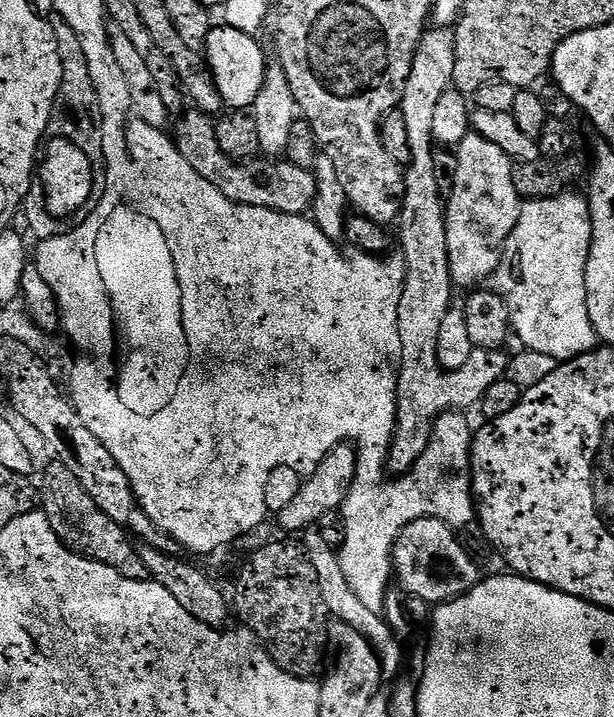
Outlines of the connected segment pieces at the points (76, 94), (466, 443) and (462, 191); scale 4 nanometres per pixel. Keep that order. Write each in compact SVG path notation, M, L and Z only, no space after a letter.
M56 18L52 20L52 29L54 30L54 38L58 42L58 58L62 58L62 82L60 83L60 89L58 90L58 94L56 95L56 102L52 110L52 117L50 118L50 122L48 123L48 132L51 135L61 136L64 140L69 140L70 143L73 144L74 147L77 148L79 155L83 157L83 159L89 160L93 166L100 166L104 163L104 119L100 117L102 114L102 106L98 102L98 94L96 93L96 87L94 86L94 82L90 78L90 66L86 62L86 50L82 50L82 42L78 42L78 34L74 34L74 30L71 28L67 22L62 18Z
M451 412L435 419L431 442L410 474L422 492L420 519L431 519L448 528L464 528L476 520L471 469L471 441L474 432L463 416L463 413Z
M468 134L456 146L454 153L456 153L454 182L450 198L447 197L445 205L450 276L457 289L472 290L483 285L480 284L483 281L484 283L489 281L500 265L505 243L509 240L520 217L522 198L514 186L514 162L504 150L499 149L488 139Z

